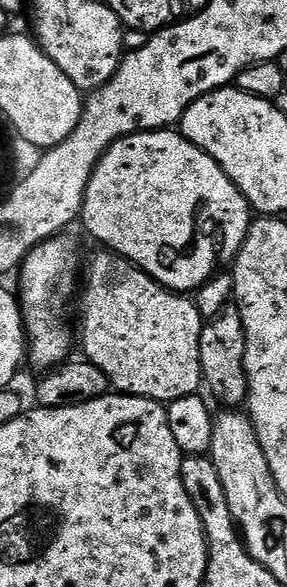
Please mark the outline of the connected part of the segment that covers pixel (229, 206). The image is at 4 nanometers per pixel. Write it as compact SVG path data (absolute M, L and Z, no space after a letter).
M176 129L140 131L136 135L128 135L124 139L113 143L112 148L100 158L94 173L90 177L90 185L86 189L82 212L82 224L84 223L85 229L100 242L100 245L119 255L121 259L128 260L129 263L134 264L141 271L145 271L151 279L156 283L161 283L166 290L177 293L195 293L199 291L201 285L207 283L217 274L215 271L219 263L231 264L235 260L236 254L242 249L244 238L253 218L254 215L249 208L248 200L232 184L231 177L205 151L195 147L189 139L184 138Z

